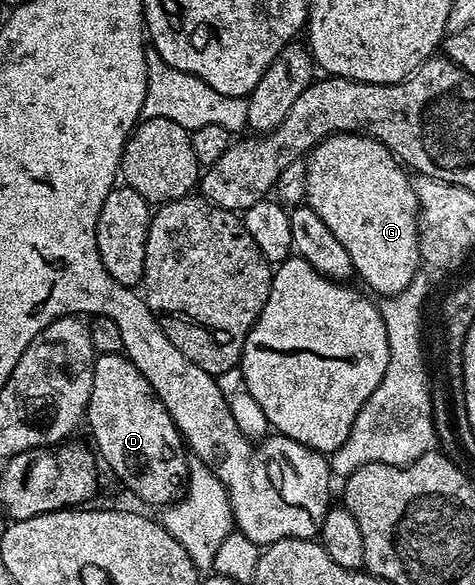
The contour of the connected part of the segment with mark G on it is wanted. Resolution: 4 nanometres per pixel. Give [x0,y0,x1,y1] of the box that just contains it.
[304,133,423,298]

